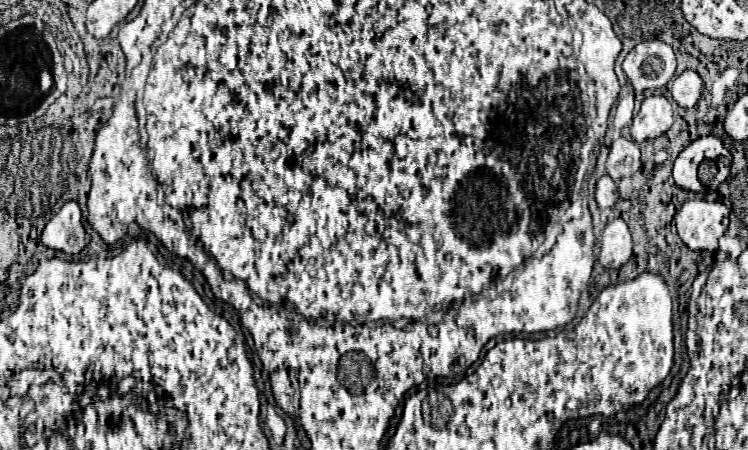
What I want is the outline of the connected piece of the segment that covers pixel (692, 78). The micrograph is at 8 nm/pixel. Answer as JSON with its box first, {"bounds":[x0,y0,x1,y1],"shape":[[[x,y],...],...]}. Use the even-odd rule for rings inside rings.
{"bounds":[671,69,703,107],"shape":[[[687,69],[673,79],[671,95],[679,107],[695,107],[701,97],[701,87],[703,87],[703,81],[699,73]]]}

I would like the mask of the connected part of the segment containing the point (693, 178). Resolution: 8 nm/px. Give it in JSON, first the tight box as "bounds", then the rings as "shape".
{"bounds":[673,135,731,193],"shape":[[[707,135],[693,141],[679,153],[673,165],[673,179],[681,189],[713,193],[729,175],[729,167],[731,153],[717,137]]]}

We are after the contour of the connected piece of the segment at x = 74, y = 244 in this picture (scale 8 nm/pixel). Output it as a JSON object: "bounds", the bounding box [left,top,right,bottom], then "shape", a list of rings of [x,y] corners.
{"bounds":[41,201,85,255],"shape":[[[69,201],[45,225],[41,243],[49,249],[77,255],[85,247],[85,229],[81,223],[81,209],[77,201]]]}

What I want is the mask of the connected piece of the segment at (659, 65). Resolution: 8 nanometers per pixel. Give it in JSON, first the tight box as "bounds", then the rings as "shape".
{"bounds":[623,39,675,93],"shape":[[[661,39],[641,41],[625,57],[623,71],[635,87],[635,93],[663,87],[675,73],[673,49]]]}

